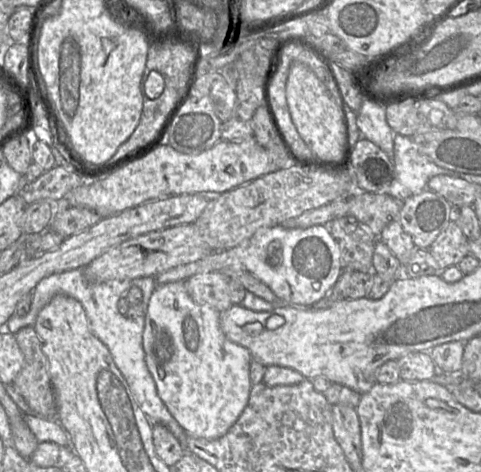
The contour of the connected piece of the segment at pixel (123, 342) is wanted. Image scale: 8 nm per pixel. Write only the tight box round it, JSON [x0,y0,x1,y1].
[4,268,188,451]

